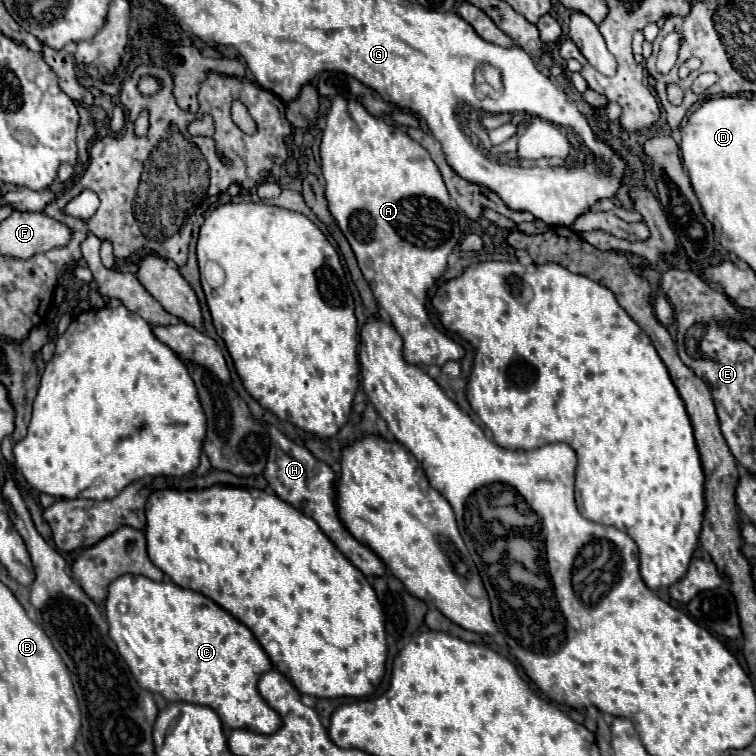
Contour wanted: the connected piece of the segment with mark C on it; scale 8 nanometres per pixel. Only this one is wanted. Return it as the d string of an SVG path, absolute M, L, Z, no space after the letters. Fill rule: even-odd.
M122 575L108 589L108 595L105 601L105 613L108 623L110 623L110 637L116 643L120 655L128 663L128 667L130 667L132 675L136 677L136 681L140 683L140 687L144 687L144 689L148 689L152 693L160 693L168 701L186 701L186 703L208 705L208 707L212 707L220 715L220 719L222 719L222 723L224 723L226 729L248 729L248 731L254 731L254 733L274 733L274 731L280 729L280 725L282 725L280 715L258 693L258 679L260 679L260 675L272 669L270 657L266 655L266 651L262 651L262 645L256 641L256 637L252 635L252 631L242 621L238 621L232 613L228 613L226 609L222 609L220 605L216 605L206 595L202 595L198 591L192 591L192 589L182 589L176 583L158 583L158 581L152 581L152 579L144 577L144 575Z

